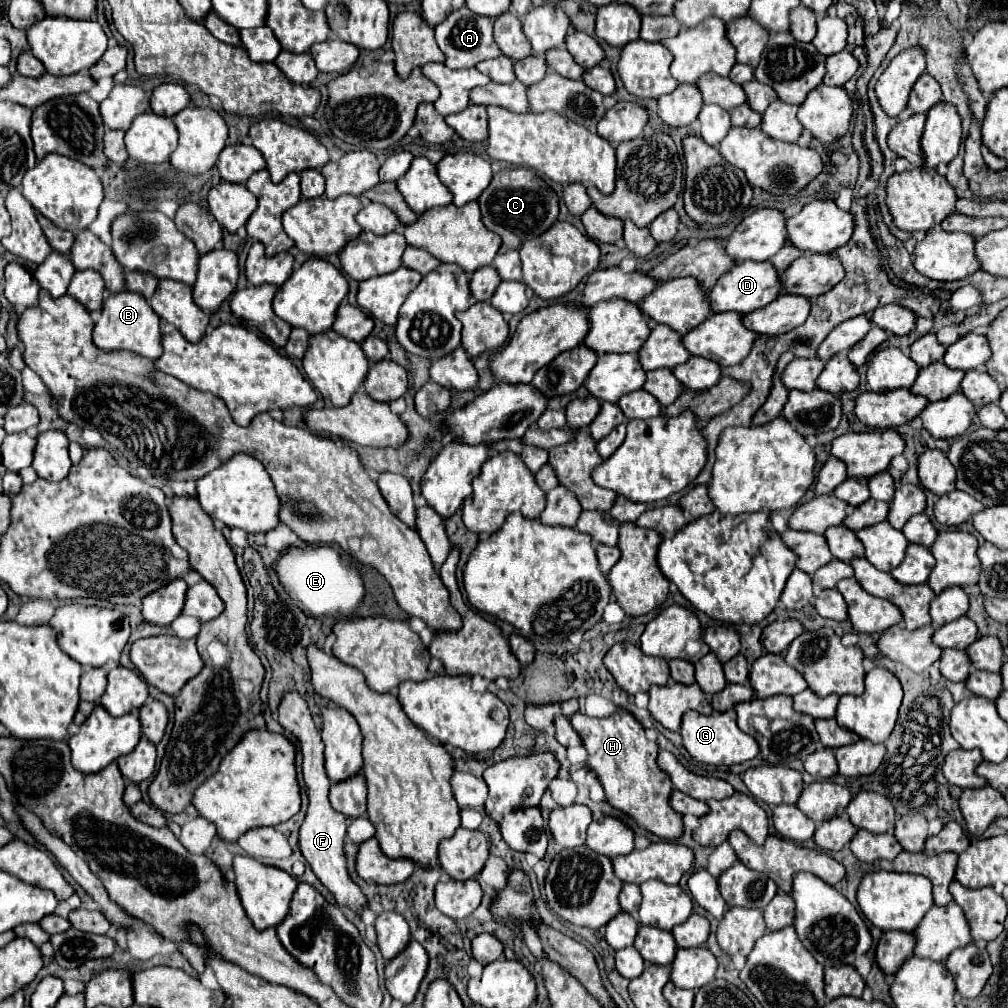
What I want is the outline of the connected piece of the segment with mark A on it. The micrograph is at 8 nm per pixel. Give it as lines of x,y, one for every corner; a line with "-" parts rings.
468,7
452,11
440,25
434,27
434,31
436,31
436,43
446,55
444,65
448,65
450,69
474,67
478,61
500,55
500,47
496,45
494,35
492,35
492,21
488,17
472,13

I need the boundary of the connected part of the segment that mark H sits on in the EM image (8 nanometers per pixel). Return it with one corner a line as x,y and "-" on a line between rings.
618,709
616,713
602,719
574,713
572,725
588,751
586,765
596,771
600,783
604,785
606,801
634,817
638,825
652,831
654,835
664,839
678,839
682,835
682,815
670,805
672,781
668,773
656,765
658,745
646,737
642,723
626,709

